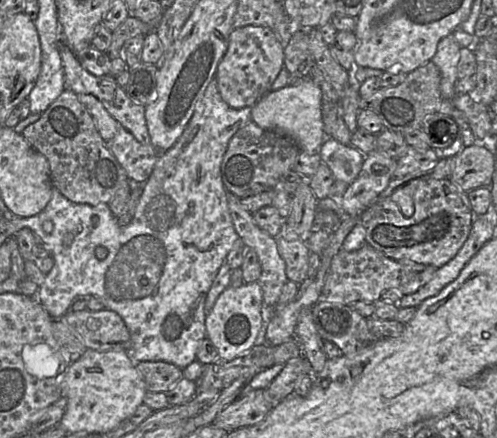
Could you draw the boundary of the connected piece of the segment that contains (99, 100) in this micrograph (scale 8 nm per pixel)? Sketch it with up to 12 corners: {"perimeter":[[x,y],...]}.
{"perimeter":[[63,42],[65,87],[92,115],[130,180],[159,158],[145,118],[111,75],[95,76]]}

